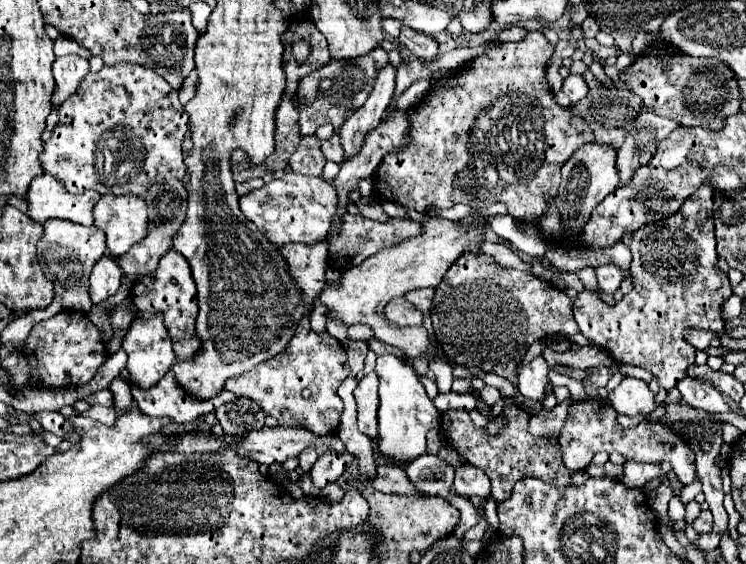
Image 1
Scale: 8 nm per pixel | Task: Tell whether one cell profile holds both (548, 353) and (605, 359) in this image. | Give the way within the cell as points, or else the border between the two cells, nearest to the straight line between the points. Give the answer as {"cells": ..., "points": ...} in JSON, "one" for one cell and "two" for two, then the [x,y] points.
{"cells":"one","points":[[585,361]]}

